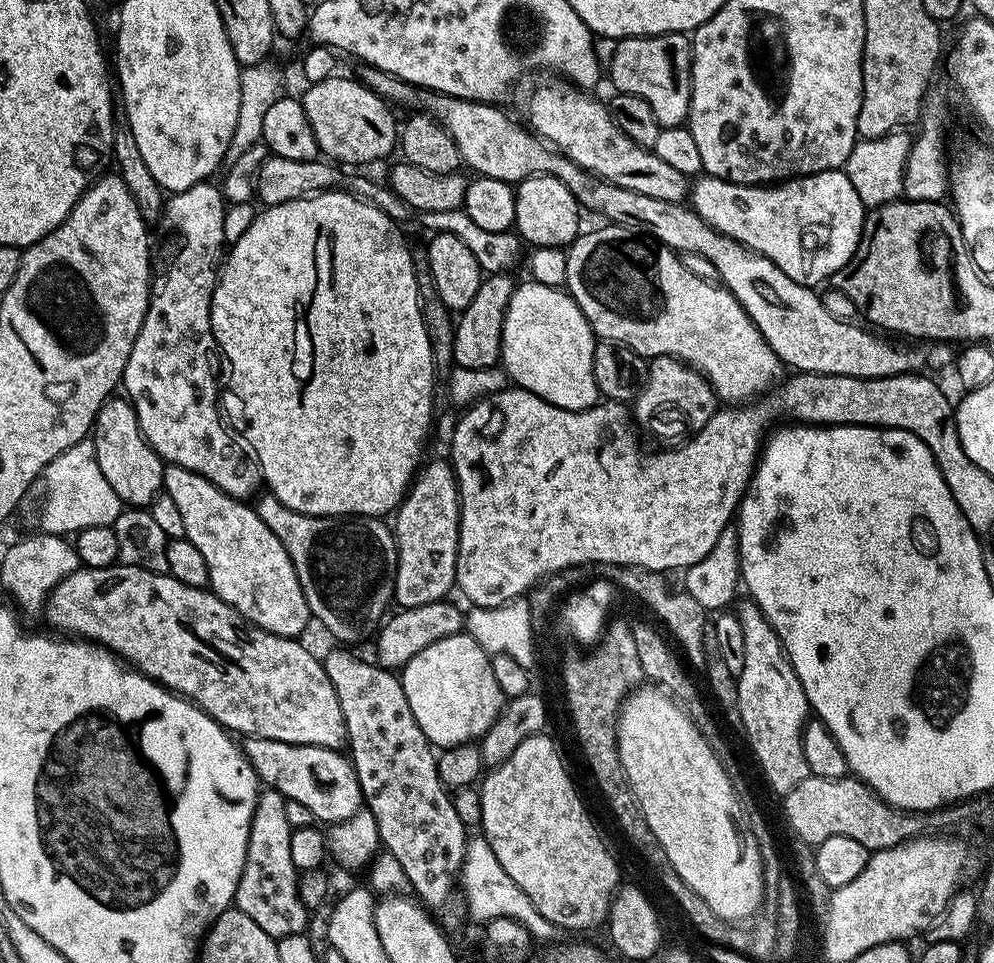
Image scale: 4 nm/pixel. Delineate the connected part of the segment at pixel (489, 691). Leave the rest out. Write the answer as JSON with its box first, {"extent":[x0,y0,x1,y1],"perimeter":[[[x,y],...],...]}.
{"extent":[399,634,506,750],"perimeter":[[[447,634],[426,646],[403,666],[399,678],[422,734],[440,750],[479,741],[499,718],[506,703],[506,697],[498,690],[498,682],[494,679],[489,653],[467,634]]]}

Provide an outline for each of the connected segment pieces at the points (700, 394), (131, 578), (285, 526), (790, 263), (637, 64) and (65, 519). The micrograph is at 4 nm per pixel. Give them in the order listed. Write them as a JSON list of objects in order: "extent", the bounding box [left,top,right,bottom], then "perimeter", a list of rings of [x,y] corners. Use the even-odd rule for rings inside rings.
[{"extent":[630,356,718,446],"perimeter":[[[653,356],[647,361],[646,375],[630,408],[635,427],[641,433],[649,432],[656,436],[660,443],[657,445],[660,446],[679,446],[685,443],[686,438],[695,436],[702,430],[702,426],[706,426],[706,422],[710,422],[716,411],[718,397],[712,383],[701,372],[675,360],[673,356]]]},{"extent":[42,563,346,749],"perimeter":[[[115,563],[109,568],[85,568],[80,567],[74,574],[70,574],[48,596],[48,605],[42,613],[43,619],[48,619],[48,624],[57,633],[63,634],[68,638],[79,638],[94,644],[99,644],[102,648],[107,648],[113,656],[119,658],[125,665],[131,666],[135,671],[144,673],[150,679],[155,680],[157,684],[175,692],[178,696],[202,709],[208,717],[214,722],[218,722],[229,733],[237,734],[241,732],[241,737],[247,738],[257,736],[258,738],[270,738],[278,742],[290,742],[291,744],[309,744],[310,746],[322,746],[323,748],[339,749],[345,743],[346,733],[344,730],[344,715],[342,706],[336,697],[334,686],[326,674],[323,663],[312,652],[307,652],[300,645],[301,641],[287,636],[275,636],[266,630],[256,627],[255,624],[249,624],[244,617],[230,607],[226,602],[222,602],[208,588],[195,588],[186,586],[178,582],[172,576],[163,572],[151,572],[142,570],[138,566],[129,564]]]},{"extent":[254,494,396,646],"perimeter":[[[264,494],[255,501],[254,507],[258,518],[270,526],[274,538],[286,546],[290,562],[298,574],[302,594],[308,603],[308,610],[313,621],[316,620],[330,635],[344,646],[356,646],[359,640],[375,633],[385,619],[388,607],[393,607],[394,569],[396,566],[396,538],[391,527],[384,525],[383,519],[375,516],[311,516],[298,510],[290,510],[278,498]]]},{"extent":[690,170,866,289],"perimeter":[[[843,170],[797,176],[795,180],[781,180],[767,186],[735,184],[704,174],[691,185],[690,206],[716,232],[726,234],[751,252],[770,258],[782,274],[810,289],[815,289],[823,280],[824,283],[831,281],[833,274],[850,262],[860,241],[866,215],[862,198],[858,198],[858,190],[854,190],[854,182],[850,182],[848,173]]]},{"extent":[612,33,692,128],"perimeter":[[[685,33],[626,36],[612,52],[612,84],[617,93],[634,94],[650,102],[661,128],[679,128],[687,121],[692,97],[692,42]]]},{"extent":[39,438,122,537],"perimeter":[[[85,438],[70,450],[58,454],[54,462],[44,467],[42,485],[44,497],[40,500],[39,531],[55,536],[67,537],[86,530],[90,526],[112,526],[120,517],[122,505],[118,494],[114,494],[110,482],[106,482],[91,439]]]}]

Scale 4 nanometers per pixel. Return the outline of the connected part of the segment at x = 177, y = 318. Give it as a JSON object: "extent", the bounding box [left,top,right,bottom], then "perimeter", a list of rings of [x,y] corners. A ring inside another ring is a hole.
{"extent":[122,182,262,502],"perimeter":[[[212,182],[195,184],[167,197],[163,205],[162,224],[169,228],[168,248],[172,251],[172,257],[168,260],[168,269],[164,272],[160,289],[151,293],[142,330],[138,330],[134,350],[130,350],[130,358],[126,362],[122,388],[128,391],[125,392],[127,399],[132,401],[146,442],[159,454],[161,460],[186,470],[194,470],[194,474],[202,474],[202,478],[214,482],[218,490],[230,494],[236,500],[248,502],[262,488],[260,464],[226,427],[218,403],[218,388],[216,392],[218,349],[212,333],[212,295],[226,256],[222,234],[225,207],[223,191],[217,185],[215,188]]]}

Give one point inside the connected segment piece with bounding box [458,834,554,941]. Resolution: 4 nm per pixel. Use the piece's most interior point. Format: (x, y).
(489, 893)

